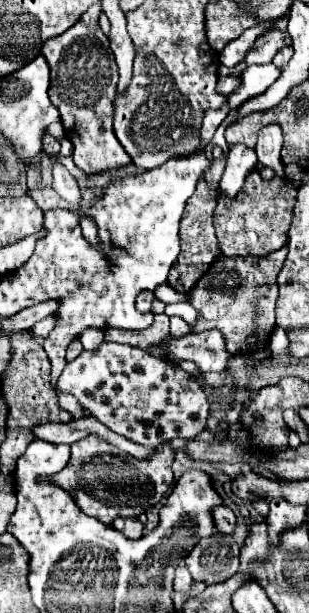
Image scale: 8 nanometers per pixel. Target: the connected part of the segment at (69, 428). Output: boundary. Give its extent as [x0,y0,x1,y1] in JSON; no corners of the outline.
[33,417,157,459]

